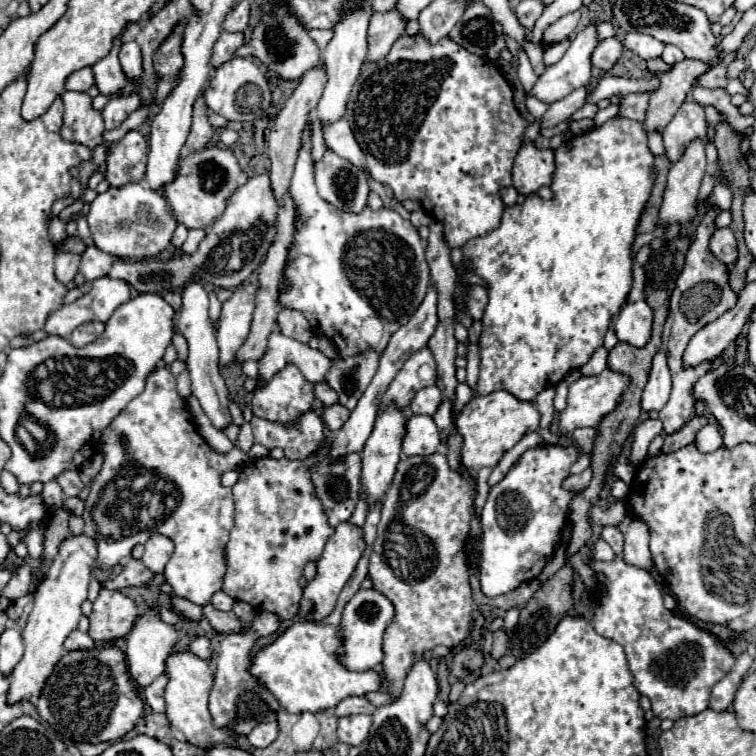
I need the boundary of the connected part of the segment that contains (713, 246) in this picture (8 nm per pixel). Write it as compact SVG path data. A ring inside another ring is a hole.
M719 228L713 232L709 240L709 252L723 264L731 266L737 258L737 246L735 246L735 236L731 228Z

